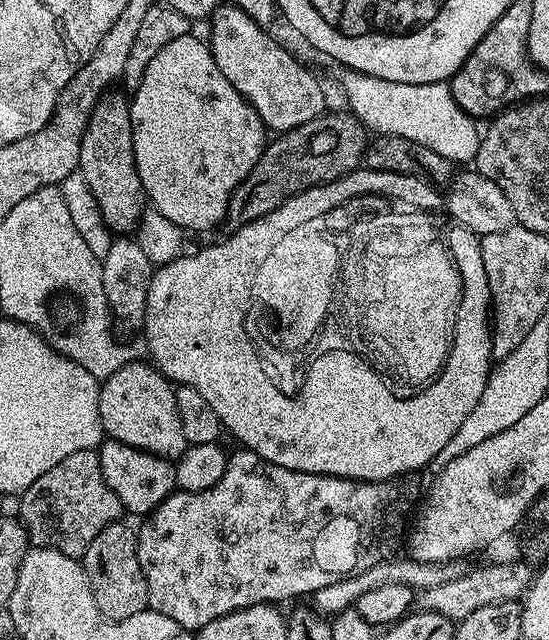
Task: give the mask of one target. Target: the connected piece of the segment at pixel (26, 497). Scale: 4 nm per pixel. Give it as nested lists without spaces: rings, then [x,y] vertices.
[[[96,450],[71,453],[59,461],[39,481],[20,492],[19,518],[29,534],[29,542],[35,547],[53,547],[59,553],[74,557],[84,556],[86,549],[107,529],[107,525],[122,518],[123,508],[119,497],[111,493],[107,481],[103,481],[103,469],[99,465]]]

